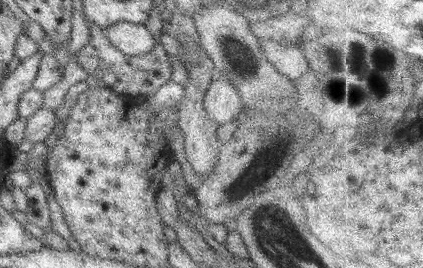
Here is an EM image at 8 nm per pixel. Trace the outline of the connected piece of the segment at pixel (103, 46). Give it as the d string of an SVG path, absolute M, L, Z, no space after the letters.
M90 22L89 30L89 42L79 52L75 53L75 60L87 72L87 75L93 74L95 78L106 81L115 93L126 94L131 97L145 96L153 94L158 87L171 79L169 59L158 41L149 52L132 56L124 54L110 45L97 25Z

